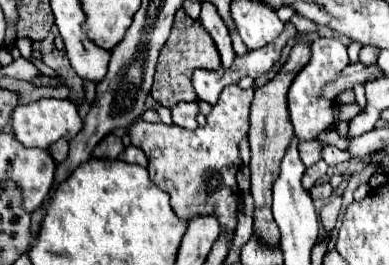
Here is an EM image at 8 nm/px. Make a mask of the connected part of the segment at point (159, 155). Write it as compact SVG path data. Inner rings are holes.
M229 85L227 89L223 89L223 95L219 97L219 101L213 105L211 113L207 115L207 125L205 127L197 127L197 129L183 129L177 125L163 125L163 123L145 123L145 121L137 121L131 125L129 135L131 135L131 143L139 149L145 151L147 159L149 159L149 177L151 181L165 189L171 195L171 207L173 211L185 221L189 223L193 217L205 217L205 215L215 215L219 219L221 225L221 233L227 233L231 237L231 245L233 245L233 237L235 237L235 227L237 227L237 207L239 207L239 199L241 199L241 191L237 187L235 181L235 173L241 167L241 157L239 157L239 141L249 133L249 107L253 101L253 89L243 91L239 85ZM205 175L219 175L221 177L221 185L217 189L211 189L205 183Z

